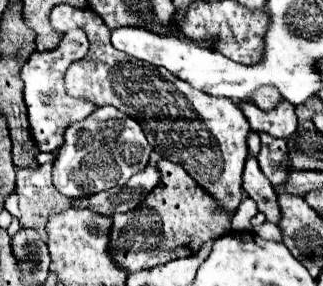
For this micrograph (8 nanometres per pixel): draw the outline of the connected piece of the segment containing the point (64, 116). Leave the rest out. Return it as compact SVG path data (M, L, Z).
M70 29L66 31L62 43L54 51L34 51L30 53L30 61L22 67L22 81L24 81L24 103L28 109L28 125L30 135L34 137L38 151L56 151L64 141L64 131L74 123L86 119L96 105L90 105L90 101L78 101L66 95L64 89L64 73L68 65L78 61L80 57L86 57L88 53L88 39L82 29Z

